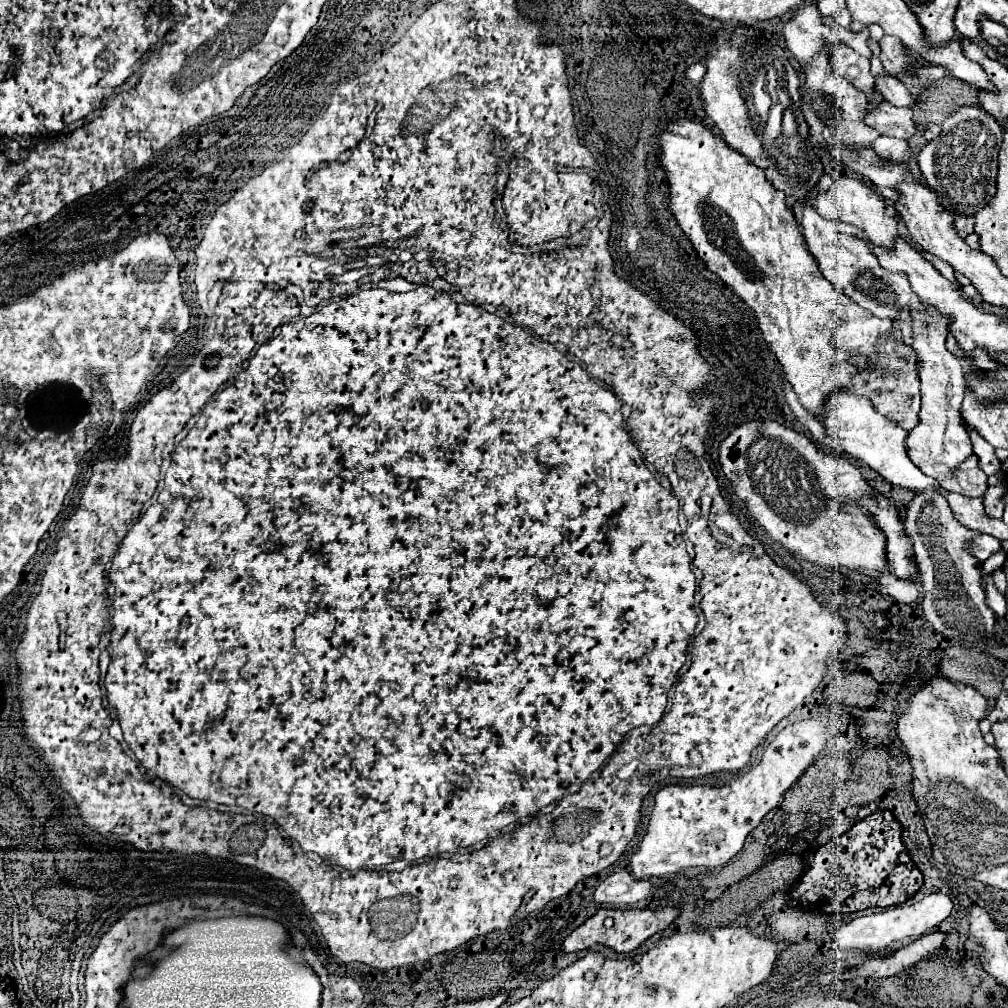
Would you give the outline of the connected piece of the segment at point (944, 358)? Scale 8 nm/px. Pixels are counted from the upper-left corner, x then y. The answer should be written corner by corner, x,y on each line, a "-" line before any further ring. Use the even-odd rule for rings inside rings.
924,305
924,311
910,311
914,321
914,343
912,349
918,357
918,375
920,375
920,393
922,409
918,413
920,425
916,425
906,435
906,449
912,463
926,475
934,479
948,479
958,473
958,465
972,455
970,437
962,425
960,405
964,399
964,371
960,359
956,359
944,345
946,341
946,319
936,311

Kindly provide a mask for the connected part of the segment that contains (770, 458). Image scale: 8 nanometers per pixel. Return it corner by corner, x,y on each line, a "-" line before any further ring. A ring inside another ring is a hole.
746,421
738,425
720,443
718,461
724,475
732,483
734,493
744,501
750,515
784,549
796,551
806,561
822,567
844,567
854,571
858,569
858,565
864,565
874,571
888,569
884,547
886,539
882,531
874,525
870,513
858,507
860,497
872,497
872,487
850,461
818,451
806,435
786,429
776,421

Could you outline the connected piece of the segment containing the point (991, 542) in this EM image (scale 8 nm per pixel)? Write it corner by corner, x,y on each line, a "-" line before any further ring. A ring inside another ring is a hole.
978,535
972,541
966,543
966,549
980,561
984,563
990,555
994,555
996,551
1002,549
1002,543
996,541
996,537
988,537
988,535

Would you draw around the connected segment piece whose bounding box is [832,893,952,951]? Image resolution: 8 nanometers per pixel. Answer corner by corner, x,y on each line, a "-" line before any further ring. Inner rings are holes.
932,893
926,895
922,901
918,903
902,903
902,905
894,905
894,907
886,907
884,911
878,913
870,913
858,919
852,919
850,923
842,925
832,941
832,949
840,949
840,951
848,951
848,949
858,949
858,951
880,951
886,949
890,943
904,939
904,937
920,937
924,933
934,931
952,911
952,901
948,895
944,893

